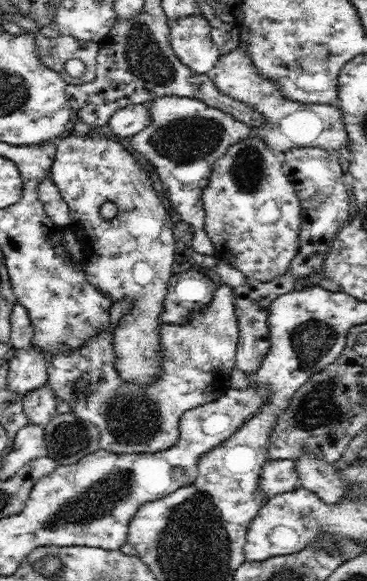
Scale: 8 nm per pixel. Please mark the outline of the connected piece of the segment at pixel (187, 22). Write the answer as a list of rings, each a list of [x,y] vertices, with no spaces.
[[[205,16],[183,17],[174,23],[169,21],[169,27],[173,27],[169,33],[171,48],[186,67],[198,75],[207,74],[216,67],[222,54],[213,41],[211,26]]]

